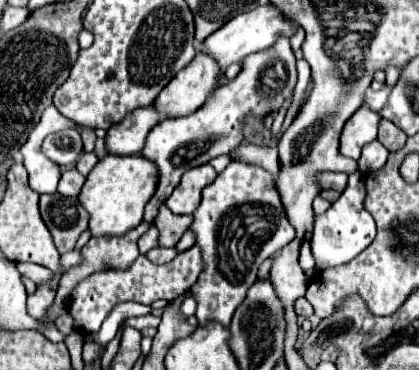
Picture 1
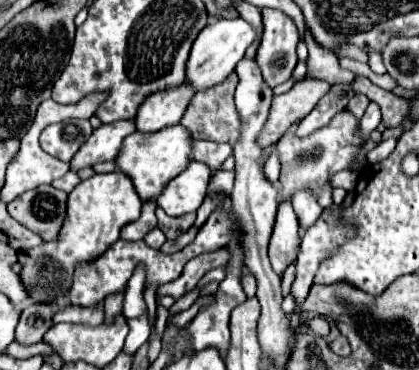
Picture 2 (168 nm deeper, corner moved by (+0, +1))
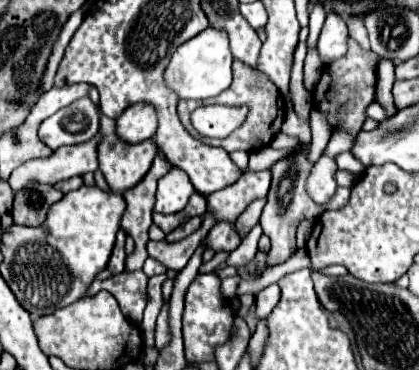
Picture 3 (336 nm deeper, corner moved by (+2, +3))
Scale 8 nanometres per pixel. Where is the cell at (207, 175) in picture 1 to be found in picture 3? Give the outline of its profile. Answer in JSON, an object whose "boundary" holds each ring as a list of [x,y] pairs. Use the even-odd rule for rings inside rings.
{"boundary":[[[172,167],[160,181],[156,191],[156,205],[154,211],[158,213],[178,213],[186,207],[190,195],[194,193],[194,185],[190,183],[186,171]]]}

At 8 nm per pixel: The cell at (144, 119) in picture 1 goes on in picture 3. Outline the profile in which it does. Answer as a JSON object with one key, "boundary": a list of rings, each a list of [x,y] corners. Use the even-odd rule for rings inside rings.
{"boundary":[[[96,133],[86,143],[62,147],[62,149],[56,149],[46,159],[34,159],[34,161],[24,163],[10,177],[12,191],[18,191],[32,181],[54,185],[54,183],[70,179],[74,175],[84,175],[88,171],[96,171],[100,139],[102,139],[102,135]]]}

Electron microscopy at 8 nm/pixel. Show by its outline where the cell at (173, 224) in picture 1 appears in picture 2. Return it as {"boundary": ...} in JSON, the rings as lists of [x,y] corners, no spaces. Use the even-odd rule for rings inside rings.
{"boundary":[[[160,207],[156,209],[156,217],[158,217],[158,227],[166,235],[166,239],[176,239],[180,233],[188,231],[188,227],[192,227],[196,221],[196,213],[186,213],[180,217],[168,217]]]}

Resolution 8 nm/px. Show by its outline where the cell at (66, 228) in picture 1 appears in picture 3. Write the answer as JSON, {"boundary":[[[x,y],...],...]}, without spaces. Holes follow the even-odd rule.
{"boundary":[[[26,185],[26,189],[20,189],[14,197],[14,209],[12,217],[16,225],[28,225],[28,227],[40,227],[46,221],[48,209],[52,203],[62,199],[62,191],[54,189],[52,185]]]}

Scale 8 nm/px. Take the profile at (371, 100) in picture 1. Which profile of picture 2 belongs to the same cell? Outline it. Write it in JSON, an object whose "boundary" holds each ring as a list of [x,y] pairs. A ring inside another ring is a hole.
{"boundary":[[[354,95],[352,99],[350,99],[350,103],[348,103],[348,111],[356,117],[356,119],[360,119],[362,115],[364,115],[364,111],[366,111],[366,107],[368,107],[368,97],[364,97],[364,95]]]}

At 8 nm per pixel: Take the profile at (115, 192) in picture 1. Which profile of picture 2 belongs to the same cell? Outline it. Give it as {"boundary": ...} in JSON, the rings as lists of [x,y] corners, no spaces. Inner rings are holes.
{"boundary":[[[120,171],[94,175],[78,183],[68,195],[66,217],[58,237],[54,241],[40,243],[40,247],[18,251],[18,263],[22,265],[20,281],[28,289],[28,297],[32,299],[32,303],[56,305],[58,297],[68,295],[72,287],[74,269],[80,263],[98,259],[112,243],[116,243],[120,239],[120,229],[132,219],[138,219],[140,209],[142,199],[136,195],[132,181]]]}

